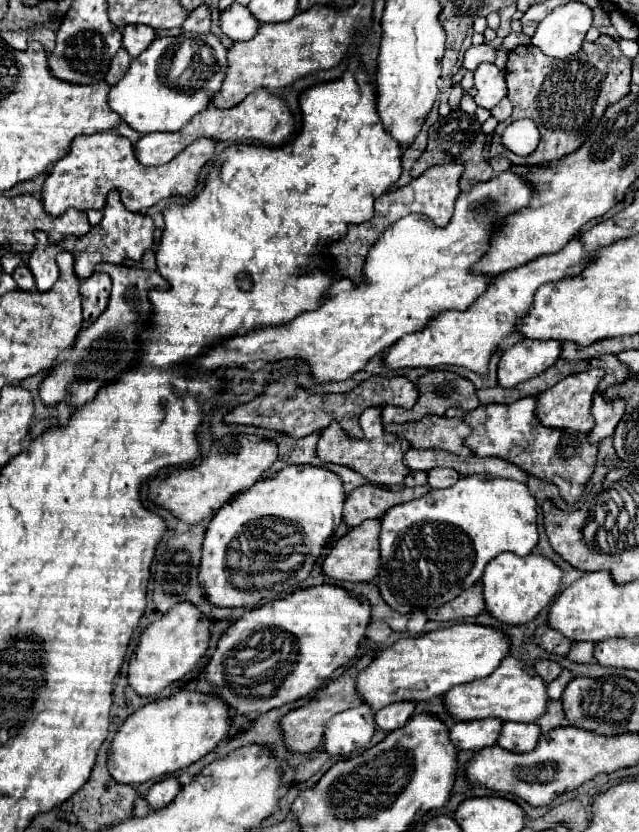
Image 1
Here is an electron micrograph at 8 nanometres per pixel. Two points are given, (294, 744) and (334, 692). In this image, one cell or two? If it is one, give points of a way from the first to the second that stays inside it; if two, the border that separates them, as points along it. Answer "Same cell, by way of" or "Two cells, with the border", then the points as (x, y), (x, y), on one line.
Same cell, by way of (313, 716)

